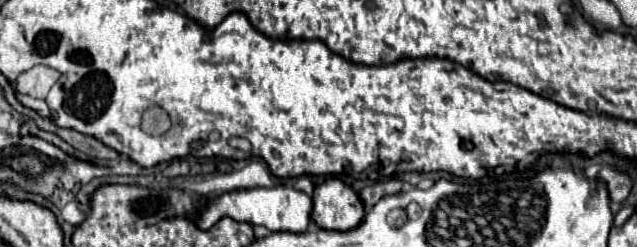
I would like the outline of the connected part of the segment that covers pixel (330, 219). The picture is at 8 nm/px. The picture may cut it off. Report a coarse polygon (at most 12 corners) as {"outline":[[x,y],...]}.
{"outline":[[342,180],[316,186],[312,220],[352,230],[364,220],[360,196]]}

